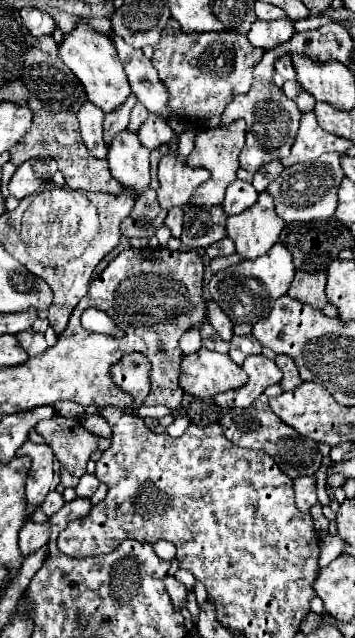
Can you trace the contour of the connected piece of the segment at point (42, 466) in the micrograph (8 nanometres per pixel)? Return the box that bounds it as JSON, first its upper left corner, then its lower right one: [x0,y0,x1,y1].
[16,440,54,520]

